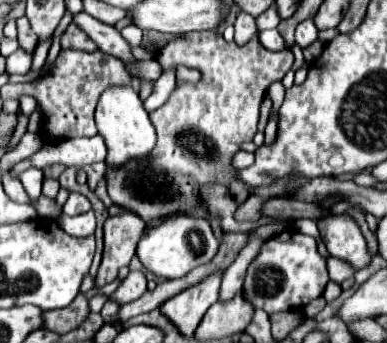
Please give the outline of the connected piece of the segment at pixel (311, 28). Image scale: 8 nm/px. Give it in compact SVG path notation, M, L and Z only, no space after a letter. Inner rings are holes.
M305 19L297 25L295 29L295 41L299 43L301 49L305 49L307 45L311 45L317 39L317 27L313 23L313 19Z

